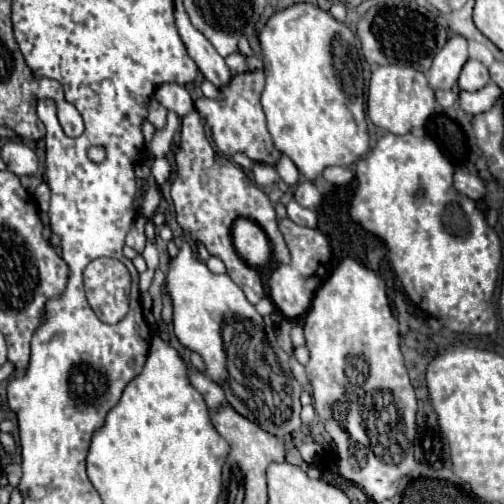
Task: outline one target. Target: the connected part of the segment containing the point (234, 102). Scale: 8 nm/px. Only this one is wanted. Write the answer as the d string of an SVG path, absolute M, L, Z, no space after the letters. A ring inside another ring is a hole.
M246 72L232 78L230 84L224 86L224 100L210 100L210 98L198 98L194 100L194 108L200 114L200 118L210 126L212 138L216 142L216 148L232 156L236 152L244 152L248 158L264 164L276 164L280 158L280 152L274 148L272 138L266 128L266 118L260 106L260 94L264 88L264 72Z

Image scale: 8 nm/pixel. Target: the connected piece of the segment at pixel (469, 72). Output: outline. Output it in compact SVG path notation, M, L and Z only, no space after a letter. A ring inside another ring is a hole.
M468 60L468 62L464 64L464 68L462 68L458 86L460 86L460 90L476 92L476 90L484 88L488 82L490 82L488 68L486 68L482 62L478 62L478 60Z

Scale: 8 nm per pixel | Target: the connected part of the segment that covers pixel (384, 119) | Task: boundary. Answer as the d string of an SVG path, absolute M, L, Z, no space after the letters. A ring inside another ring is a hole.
M378 66L372 72L368 88L368 116L376 126L392 134L408 134L412 128L422 128L434 108L436 98L422 72L408 66Z

